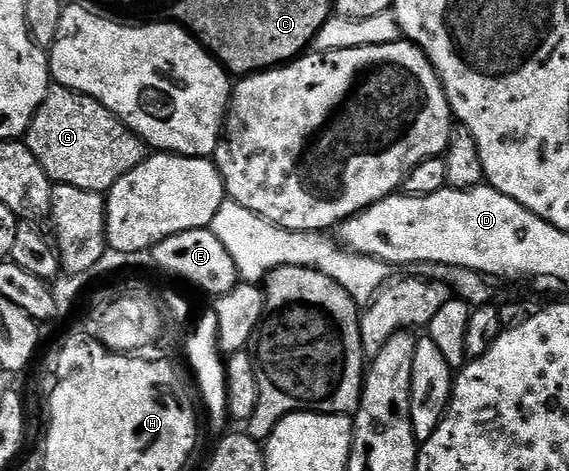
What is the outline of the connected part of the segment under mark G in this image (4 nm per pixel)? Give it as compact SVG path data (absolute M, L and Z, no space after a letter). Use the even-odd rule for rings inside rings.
M60 85L50 86L43 105L35 113L23 143L43 165L54 184L75 185L75 189L107 193L127 173L147 158L147 144L121 119L116 119L90 95Z

